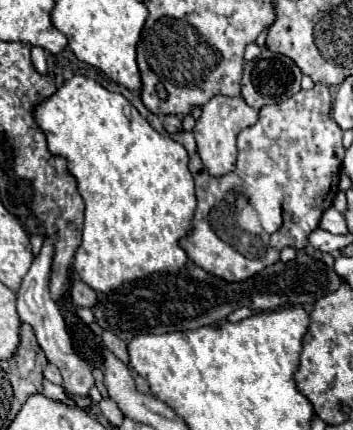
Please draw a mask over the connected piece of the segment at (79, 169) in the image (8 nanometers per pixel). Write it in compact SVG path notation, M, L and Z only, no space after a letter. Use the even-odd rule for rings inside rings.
M83 75L65 81L49 101L37 105L35 117L47 137L49 151L67 159L69 173L77 179L79 193L85 199L83 241L73 263L79 279L91 289L107 293L127 281L145 279L153 273L173 273L185 267L187 253L179 247L179 239L191 235L197 205L185 147L157 133L123 95L103 89L97 81Z

